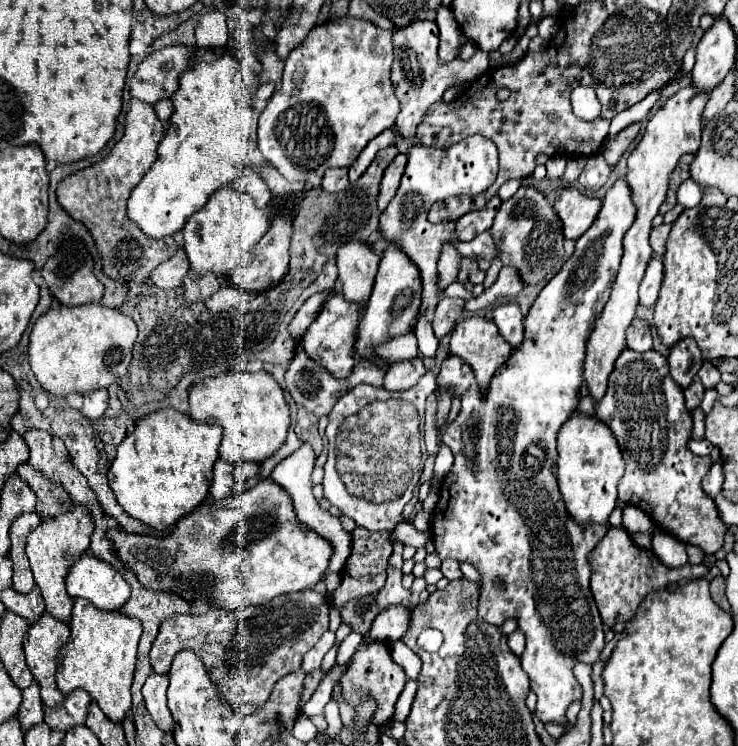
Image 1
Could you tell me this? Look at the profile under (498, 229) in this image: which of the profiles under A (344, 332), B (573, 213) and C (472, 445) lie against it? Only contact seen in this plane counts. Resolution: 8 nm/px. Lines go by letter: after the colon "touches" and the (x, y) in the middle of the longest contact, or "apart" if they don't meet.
A: apart
B: touches (561, 222)
C: touches (561, 266)

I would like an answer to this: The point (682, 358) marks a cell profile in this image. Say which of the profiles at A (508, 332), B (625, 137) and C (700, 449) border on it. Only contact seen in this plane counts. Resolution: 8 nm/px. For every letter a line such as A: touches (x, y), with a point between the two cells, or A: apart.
A: apart
B: apart
C: apart

